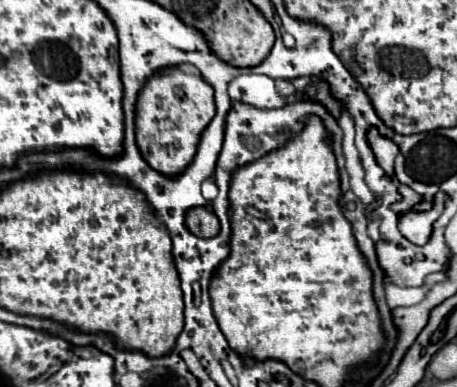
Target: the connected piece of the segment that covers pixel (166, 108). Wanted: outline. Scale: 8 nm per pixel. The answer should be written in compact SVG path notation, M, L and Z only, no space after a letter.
M172 67L150 77L136 105L136 141L144 159L164 175L184 171L196 153L200 133L212 121L214 113L214 91L200 75L190 75Z

